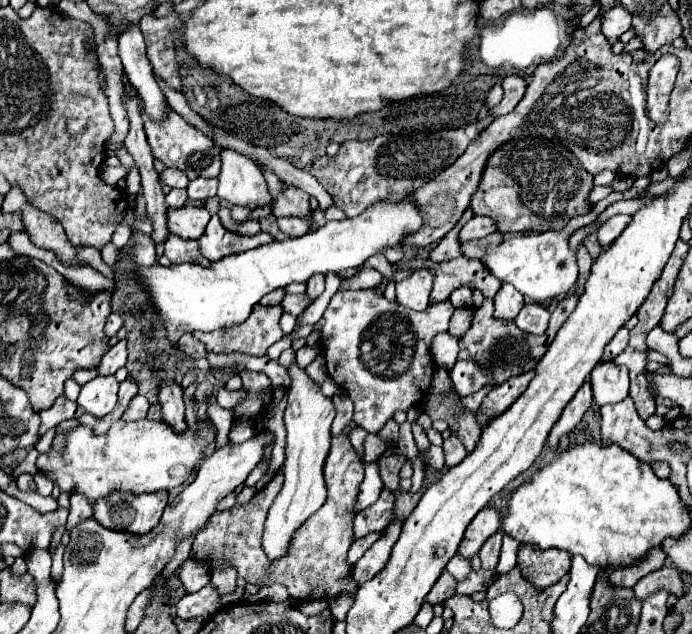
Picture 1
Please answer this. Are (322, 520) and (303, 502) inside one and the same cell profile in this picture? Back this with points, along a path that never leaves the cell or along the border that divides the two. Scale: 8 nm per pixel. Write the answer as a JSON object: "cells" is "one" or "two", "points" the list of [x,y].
{"cells":"two","points":[[283,558],[288,554],[289,545],[296,530],[301,528],[304,522],[316,514],[325,504],[327,486],[325,483],[324,466],[329,454]]}

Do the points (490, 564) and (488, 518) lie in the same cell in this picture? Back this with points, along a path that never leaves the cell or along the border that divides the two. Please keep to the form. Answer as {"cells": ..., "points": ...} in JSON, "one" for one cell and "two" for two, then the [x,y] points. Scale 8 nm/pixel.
{"cells":"two","points":[[478,555],[484,542],[499,531]]}

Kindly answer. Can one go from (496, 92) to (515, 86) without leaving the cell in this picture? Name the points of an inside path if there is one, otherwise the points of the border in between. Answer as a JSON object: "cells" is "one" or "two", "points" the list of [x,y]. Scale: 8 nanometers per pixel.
{"cells":"two","points":[[489,111],[492,110],[492,108],[495,108],[502,101],[502,98],[504,98],[505,88],[503,82]]}

